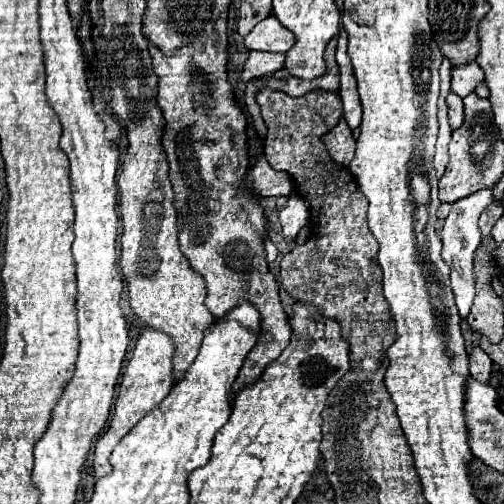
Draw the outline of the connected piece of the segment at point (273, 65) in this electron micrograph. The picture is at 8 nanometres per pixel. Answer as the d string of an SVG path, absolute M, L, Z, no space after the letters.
M250 51L246 63L244 63L244 69L240 73L240 89L236 93L244 93L246 89L246 83L254 77L260 77L260 75L266 75L266 73L274 73L278 69L282 69L284 65L284 55L280 53L262 53L262 51Z

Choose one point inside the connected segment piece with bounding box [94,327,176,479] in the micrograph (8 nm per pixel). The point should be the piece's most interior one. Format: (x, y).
(148, 379)

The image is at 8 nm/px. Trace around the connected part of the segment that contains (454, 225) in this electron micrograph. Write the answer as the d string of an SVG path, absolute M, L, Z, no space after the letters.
M492 189L474 193L474 197L466 197L462 201L456 201L450 209L450 215L444 221L442 229L442 259L450 267L450 287L456 297L456 305L460 311L460 317L466 317L470 311L472 299L474 299L474 275L472 275L472 263L474 263L474 251L480 245L480 229L478 229L478 217L486 209L486 205L492 203Z

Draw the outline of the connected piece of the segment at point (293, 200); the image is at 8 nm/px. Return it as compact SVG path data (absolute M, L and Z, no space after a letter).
M292 195L288 199L288 205L280 211L280 225L282 225L282 233L286 237L286 241L294 241L298 231L308 223L310 217L310 207L304 199L300 199L298 195Z

